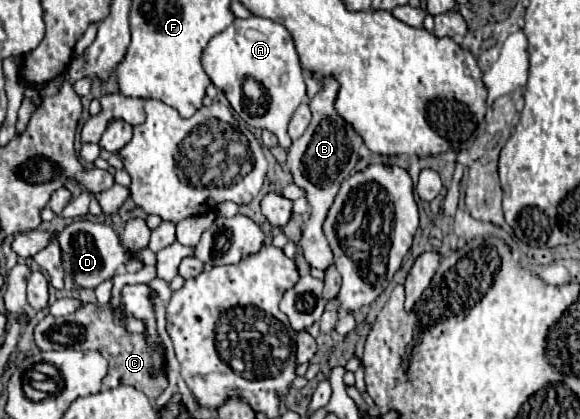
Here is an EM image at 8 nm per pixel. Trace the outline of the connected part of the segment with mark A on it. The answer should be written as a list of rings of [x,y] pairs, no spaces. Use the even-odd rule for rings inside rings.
[[[249,16],[247,20],[235,18],[229,28],[225,28],[221,34],[217,34],[209,46],[203,52],[203,68],[215,88],[223,90],[233,110],[253,128],[263,128],[273,132],[281,146],[287,148],[287,140],[291,142],[287,134],[289,118],[293,116],[295,108],[305,102],[307,90],[301,76],[301,62],[293,44],[291,34],[285,26],[261,18],[261,16]],[[255,78],[263,90],[265,90],[265,104],[259,102],[245,102],[243,96],[243,80]]]

